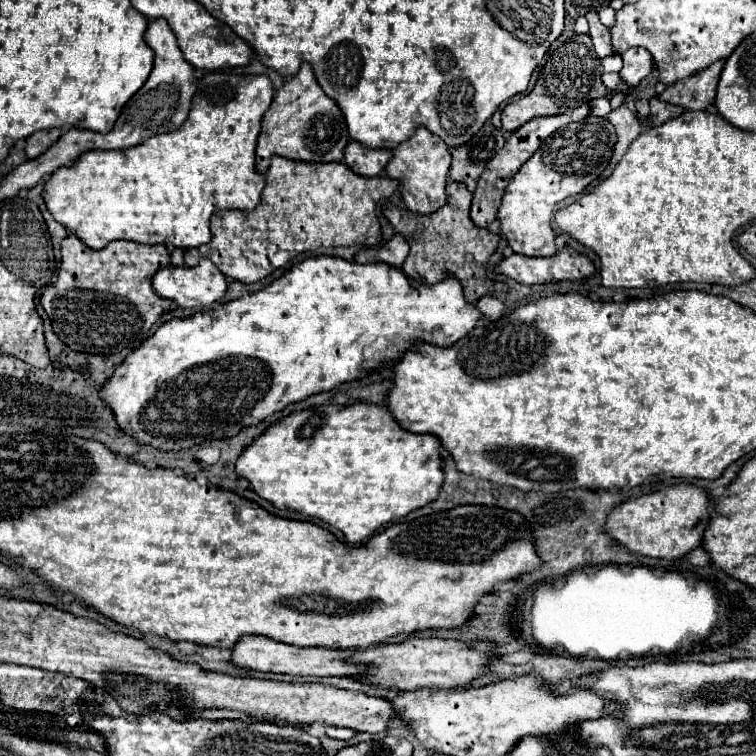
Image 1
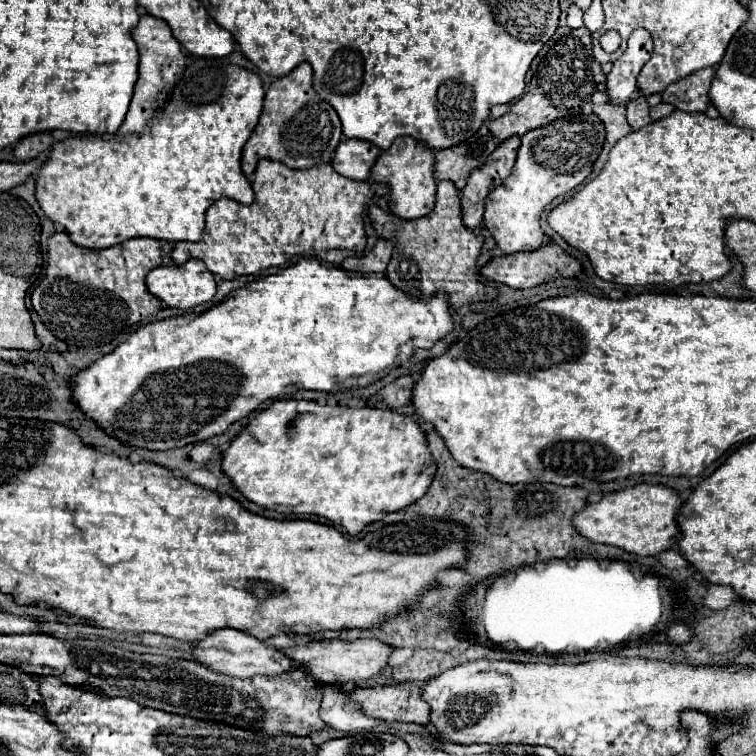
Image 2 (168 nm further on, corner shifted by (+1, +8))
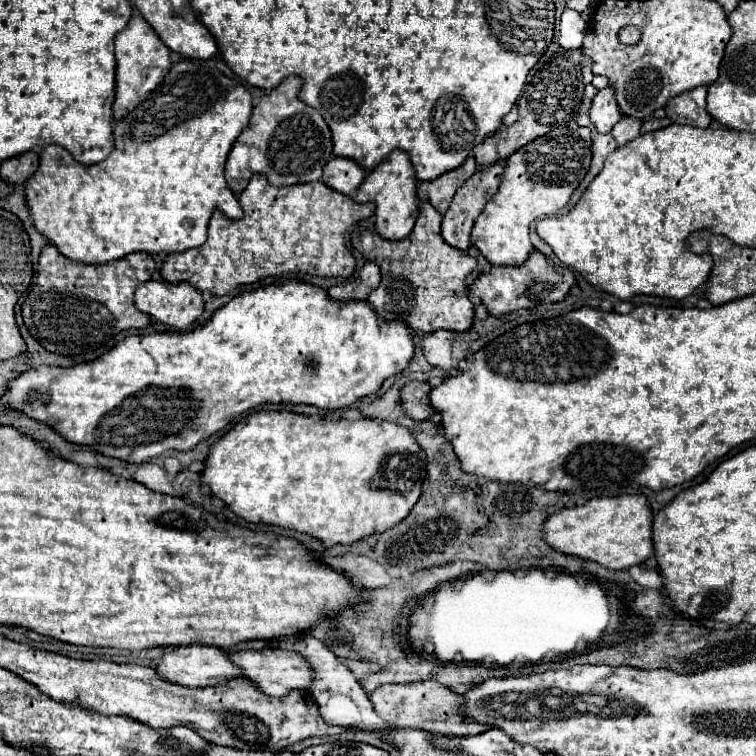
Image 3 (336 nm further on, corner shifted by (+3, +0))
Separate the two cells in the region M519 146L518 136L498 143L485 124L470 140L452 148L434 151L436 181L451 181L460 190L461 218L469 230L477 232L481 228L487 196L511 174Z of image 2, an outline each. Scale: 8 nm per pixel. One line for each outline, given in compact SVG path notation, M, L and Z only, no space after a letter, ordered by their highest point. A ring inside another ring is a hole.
M485 124L470 140L452 148L434 151L436 181L451 181L462 190L472 170L485 165L497 146L498 140Z
M518 136L498 143L485 165L472 170L467 184L460 190L461 218L469 230L477 232L481 228L487 196L511 174L519 146Z

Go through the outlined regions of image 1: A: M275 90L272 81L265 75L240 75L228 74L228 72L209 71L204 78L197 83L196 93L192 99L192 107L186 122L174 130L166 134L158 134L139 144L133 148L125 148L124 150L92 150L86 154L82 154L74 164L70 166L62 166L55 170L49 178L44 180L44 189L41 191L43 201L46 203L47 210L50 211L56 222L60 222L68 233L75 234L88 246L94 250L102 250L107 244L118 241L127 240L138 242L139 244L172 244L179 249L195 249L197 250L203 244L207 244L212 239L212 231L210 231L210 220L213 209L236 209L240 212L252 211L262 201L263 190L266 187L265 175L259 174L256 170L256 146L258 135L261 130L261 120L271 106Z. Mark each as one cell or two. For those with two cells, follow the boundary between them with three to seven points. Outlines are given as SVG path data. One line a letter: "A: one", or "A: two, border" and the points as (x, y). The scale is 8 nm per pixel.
A: one

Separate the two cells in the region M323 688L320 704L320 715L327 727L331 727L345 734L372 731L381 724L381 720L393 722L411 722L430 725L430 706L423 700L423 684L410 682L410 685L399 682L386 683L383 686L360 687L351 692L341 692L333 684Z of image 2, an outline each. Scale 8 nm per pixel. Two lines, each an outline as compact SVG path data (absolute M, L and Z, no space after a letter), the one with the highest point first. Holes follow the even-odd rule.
M399 682L397 684L386 683L383 686L360 687L352 690L350 698L359 702L365 715L370 718L393 722L411 722L421 725L430 725L430 706L422 697L423 684L410 682L410 685Z
M333 684L324 687L320 715L327 727L352 734L372 731L381 724L380 720L365 715L362 705L351 699L350 693L339 691Z

